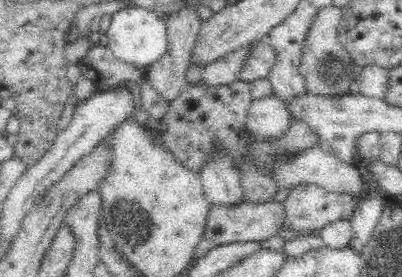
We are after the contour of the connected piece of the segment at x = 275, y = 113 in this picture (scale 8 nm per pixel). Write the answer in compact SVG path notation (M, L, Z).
M272 92L253 98L246 110L245 127L258 140L276 139L290 129L292 121L286 104Z

